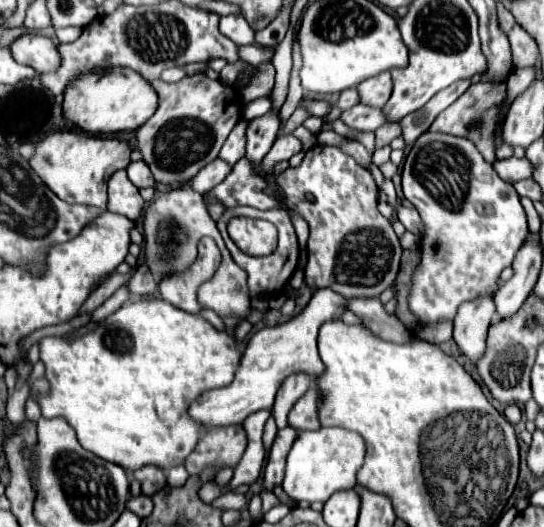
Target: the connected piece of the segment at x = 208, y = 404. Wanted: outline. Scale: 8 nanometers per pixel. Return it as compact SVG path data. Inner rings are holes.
M318 289L300 315L288 319L286 323L274 327L262 327L260 331L256 331L244 349L234 381L226 387L202 393L200 399L196 399L190 405L190 415L196 421L204 423L206 427L236 425L242 423L254 411L272 409L274 395L280 389L282 381L290 377L290 373L310 373L312 379L318 379L324 373L324 363L316 347L318 329L326 321L340 319L344 311L346 311L346 297L334 293L332 289Z

